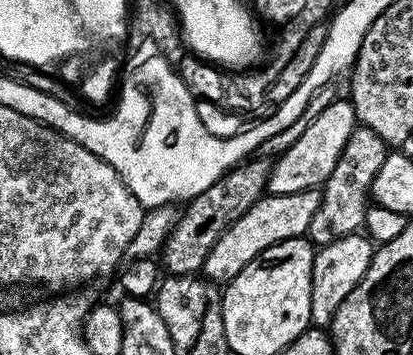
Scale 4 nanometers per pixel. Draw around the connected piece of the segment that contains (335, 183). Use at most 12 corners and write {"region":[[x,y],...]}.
{"region":[[356,124],[321,187],[312,246],[363,229],[388,142]]}

